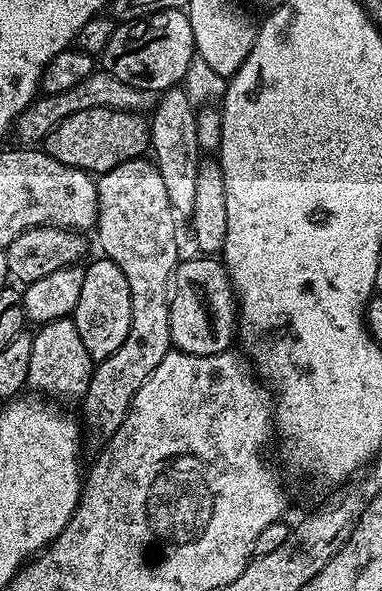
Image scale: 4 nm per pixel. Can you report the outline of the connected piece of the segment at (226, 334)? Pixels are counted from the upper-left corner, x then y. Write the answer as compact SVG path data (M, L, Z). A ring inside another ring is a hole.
M214 256L197 257L183 257L174 269L172 293L170 295L170 341L173 349L183 350L185 354L212 356L229 350L235 345L238 329L238 299L225 265Z

